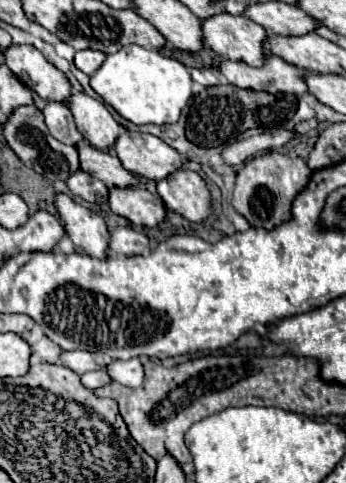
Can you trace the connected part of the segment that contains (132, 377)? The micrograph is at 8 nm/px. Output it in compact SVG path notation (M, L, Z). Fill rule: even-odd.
M130 358L130 360L114 360L112 364L108 364L108 374L112 376L112 380L124 384L124 386L140 386L144 372L142 372L142 362L138 358Z

